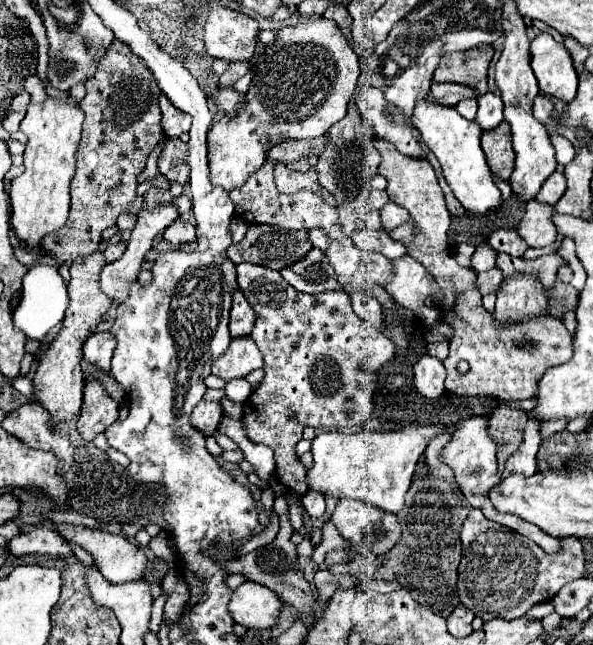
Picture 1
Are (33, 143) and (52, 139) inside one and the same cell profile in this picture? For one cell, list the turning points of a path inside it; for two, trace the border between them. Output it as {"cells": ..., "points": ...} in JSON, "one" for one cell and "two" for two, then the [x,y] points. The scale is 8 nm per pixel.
{"cells":"one","points":[[43,139]]}

